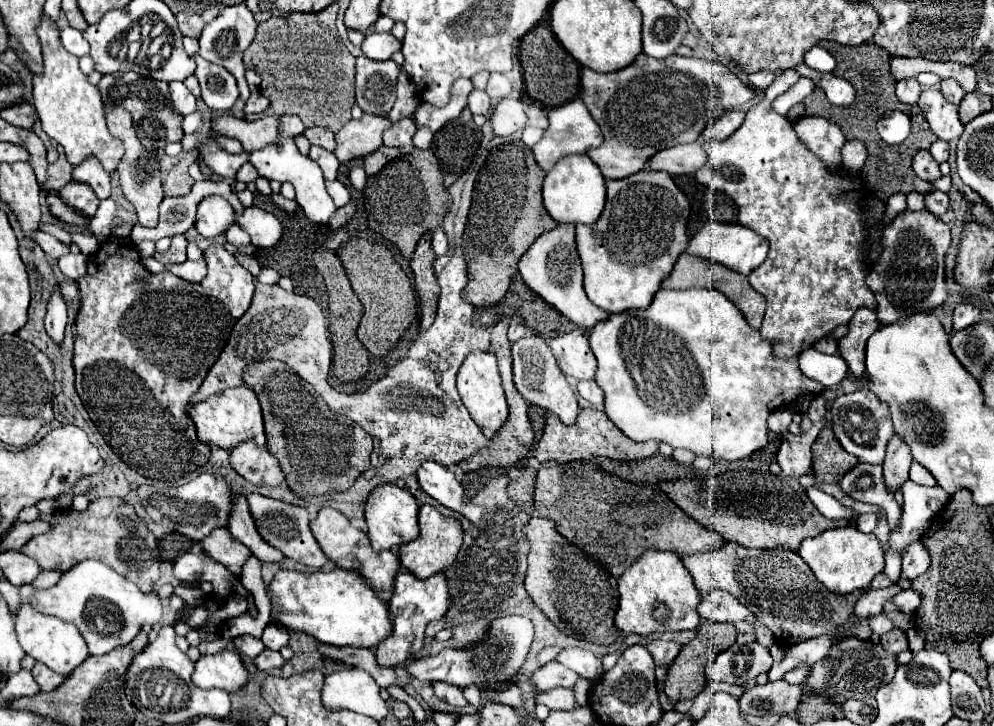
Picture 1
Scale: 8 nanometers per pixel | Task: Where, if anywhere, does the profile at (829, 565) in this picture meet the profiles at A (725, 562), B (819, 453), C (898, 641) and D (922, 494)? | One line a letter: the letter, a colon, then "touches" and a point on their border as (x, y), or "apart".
A: touches (823, 583)
B: apart
C: apart
D: touches (884, 560)

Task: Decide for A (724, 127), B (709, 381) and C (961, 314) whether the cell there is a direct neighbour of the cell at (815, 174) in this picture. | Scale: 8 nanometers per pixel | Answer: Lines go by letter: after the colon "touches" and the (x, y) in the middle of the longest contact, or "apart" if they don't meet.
A: touches (729, 135)
B: touches (771, 348)
C: apart

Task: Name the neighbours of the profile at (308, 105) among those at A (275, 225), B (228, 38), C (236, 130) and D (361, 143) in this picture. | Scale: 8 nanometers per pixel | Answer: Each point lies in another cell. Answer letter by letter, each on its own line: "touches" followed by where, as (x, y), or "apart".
A: apart
B: touches (248, 46)
C: touches (271, 115)
D: touches (343, 125)

